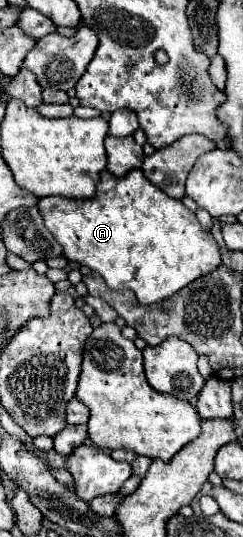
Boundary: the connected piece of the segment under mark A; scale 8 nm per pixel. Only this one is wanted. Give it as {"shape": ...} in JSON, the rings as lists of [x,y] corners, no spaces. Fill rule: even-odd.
{"shape":[[[104,169],[92,199],[44,197],[38,199],[36,205],[42,213],[46,229],[62,245],[68,261],[78,261],[80,265],[100,273],[110,289],[132,289],[142,305],[150,305],[174,295],[178,289],[186,287],[200,275],[210,273],[222,263],[218,243],[212,235],[202,231],[196,215],[188,211],[180,199],[172,199],[156,185],[150,185],[140,169],[132,169],[126,173],[126,177],[116,177]]]}

